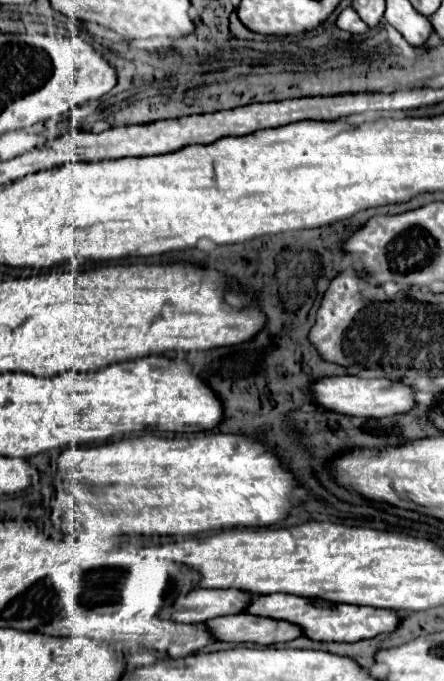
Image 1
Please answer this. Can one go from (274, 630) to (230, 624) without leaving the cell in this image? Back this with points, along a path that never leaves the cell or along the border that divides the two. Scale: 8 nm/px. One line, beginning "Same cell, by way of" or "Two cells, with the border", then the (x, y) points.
Same cell, by way of (252, 628)

